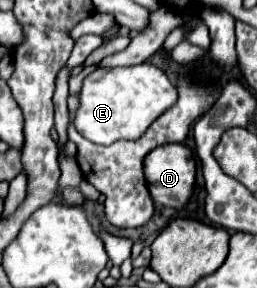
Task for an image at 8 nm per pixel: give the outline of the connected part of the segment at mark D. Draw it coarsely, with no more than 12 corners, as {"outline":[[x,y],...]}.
{"outline":[[182,143],[156,147],[144,173],[158,205],[182,211],[196,161]]}

